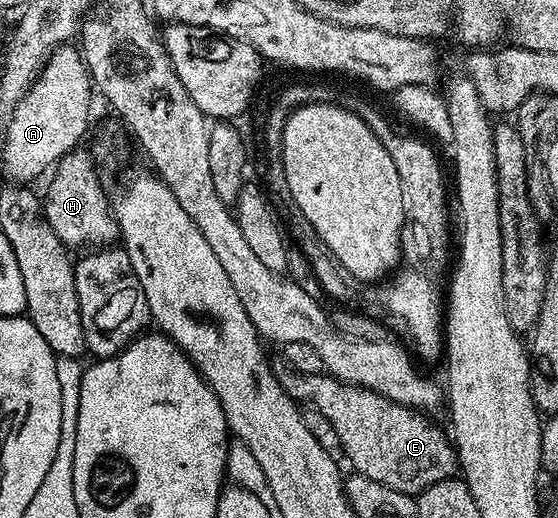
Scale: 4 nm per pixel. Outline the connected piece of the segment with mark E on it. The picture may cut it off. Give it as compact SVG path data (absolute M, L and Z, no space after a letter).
M276 359L272 361L272 370L278 383L297 403L307 403L316 409L338 431L340 448L343 456L348 456L348 461L355 472L366 475L394 491L402 491L409 495L418 495L423 489L430 488L434 483L444 481L447 477L456 477L458 473L458 458L449 434L444 433L432 422L431 416L425 415L419 409L411 409L408 405L399 405L374 391L364 389L361 385L348 385L339 381L331 373L303 373L292 368L287 361Z

